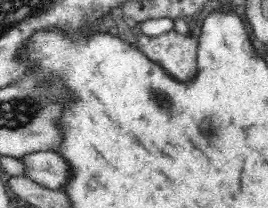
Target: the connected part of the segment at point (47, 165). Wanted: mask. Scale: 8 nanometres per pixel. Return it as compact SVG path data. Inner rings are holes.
M37 152L20 160L25 165L23 176L52 190L65 189L74 176L72 165L58 152Z

